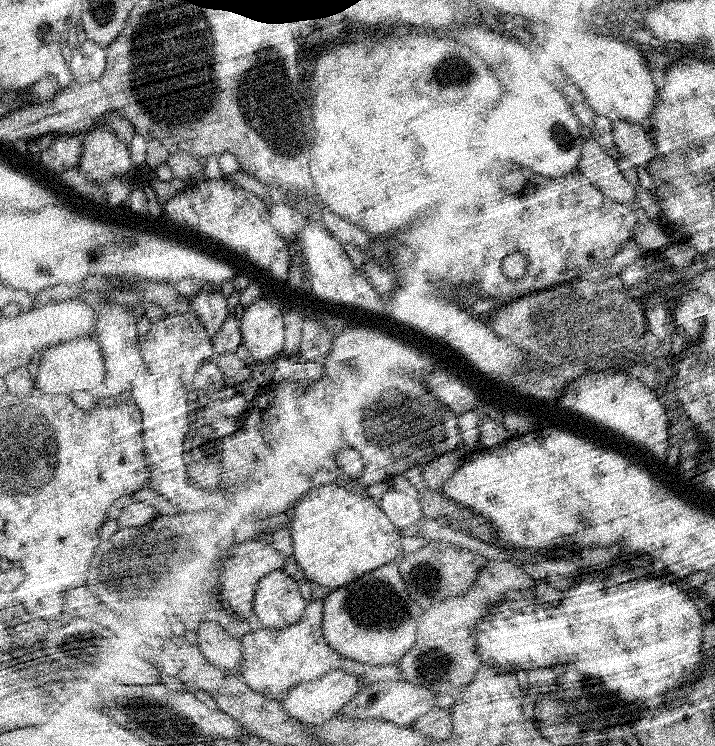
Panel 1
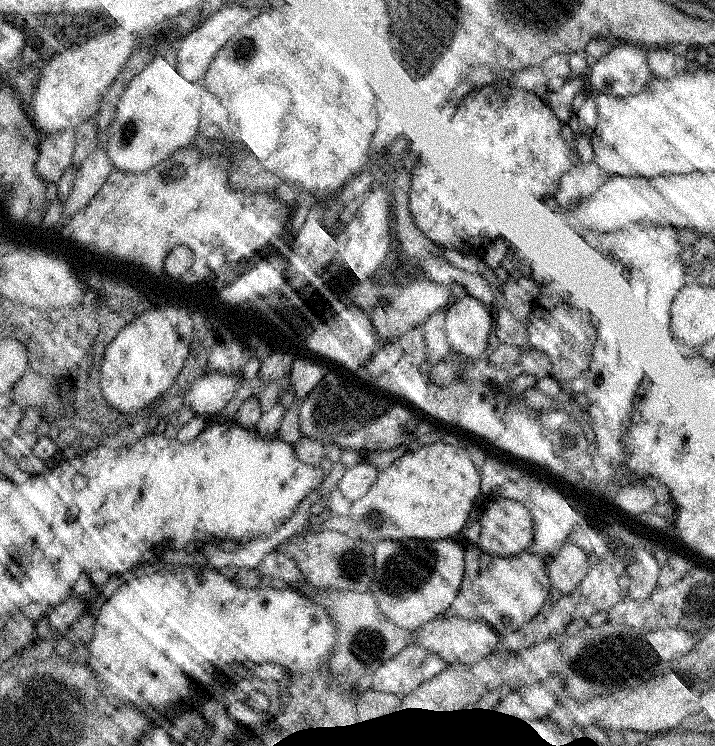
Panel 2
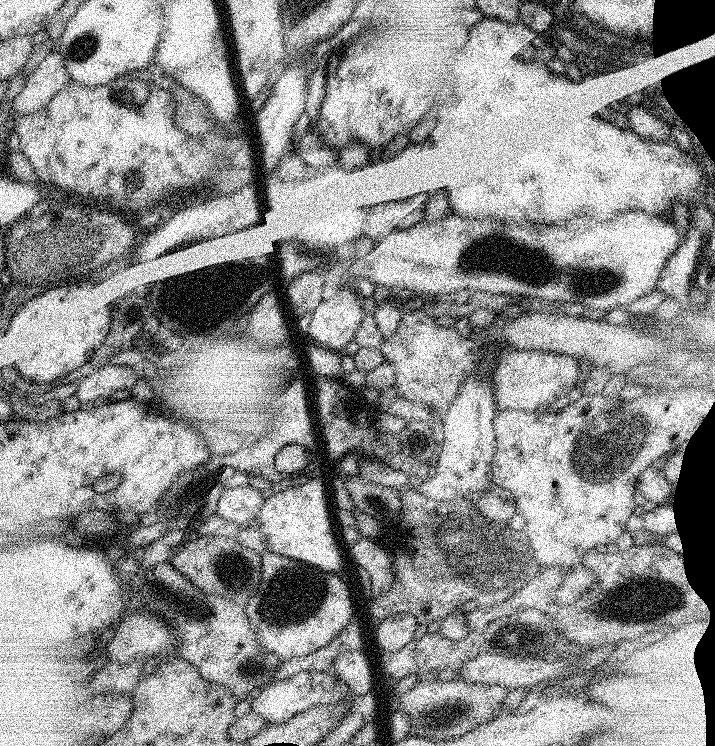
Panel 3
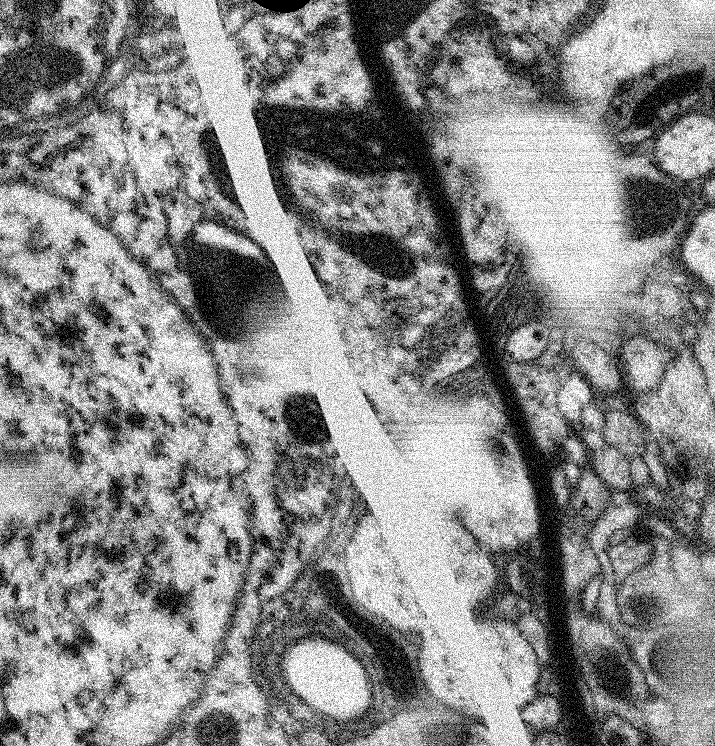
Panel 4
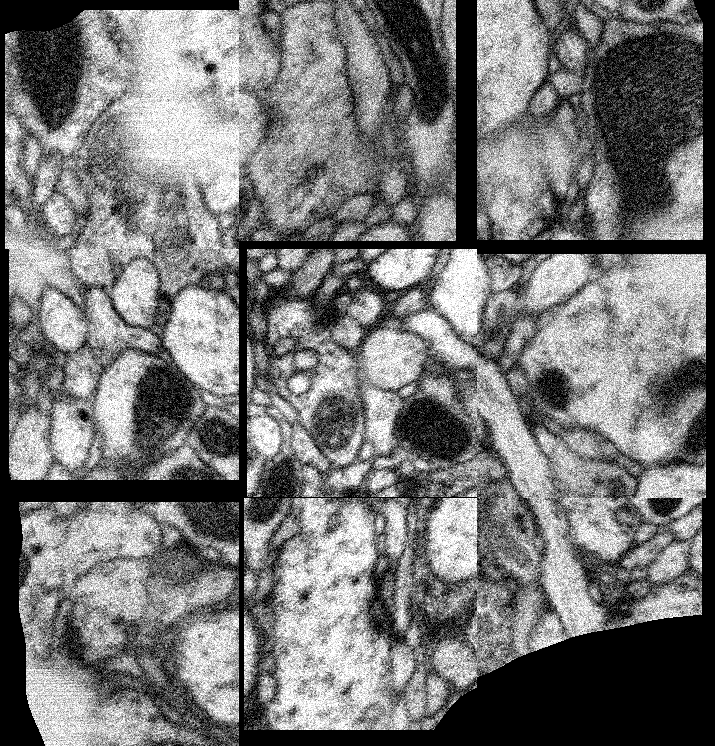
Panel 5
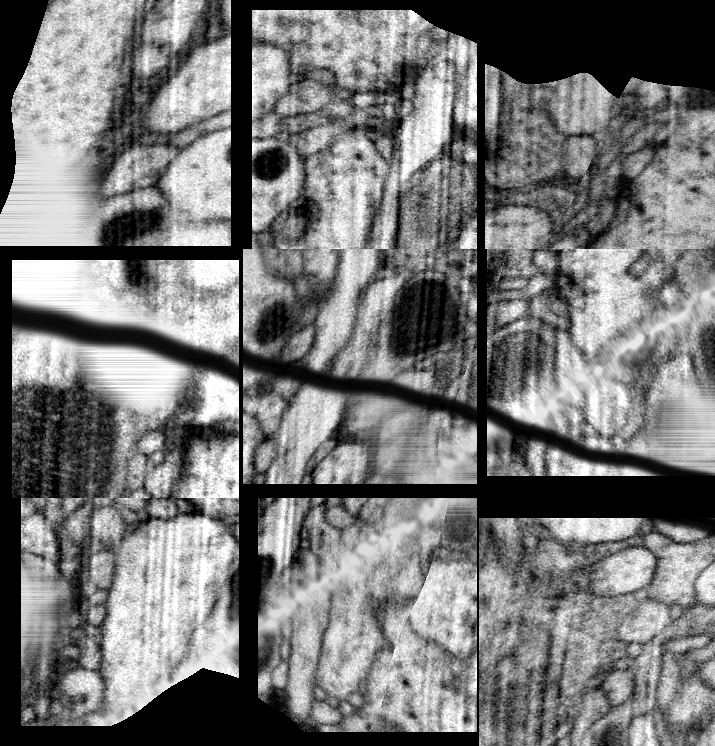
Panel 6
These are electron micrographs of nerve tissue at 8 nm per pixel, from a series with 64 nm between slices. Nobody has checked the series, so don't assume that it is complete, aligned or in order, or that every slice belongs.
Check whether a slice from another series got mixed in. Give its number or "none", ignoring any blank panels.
4

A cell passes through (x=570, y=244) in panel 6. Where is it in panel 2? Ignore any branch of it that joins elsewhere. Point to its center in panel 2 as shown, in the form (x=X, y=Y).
(x=209, y=396)

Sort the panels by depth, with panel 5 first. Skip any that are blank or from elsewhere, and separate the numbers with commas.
5, 6, 3, 1, 2

